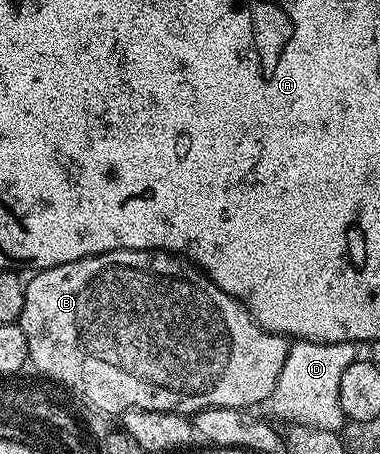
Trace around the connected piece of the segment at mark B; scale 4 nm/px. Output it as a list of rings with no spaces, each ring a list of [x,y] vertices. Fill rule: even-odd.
[[[112,250],[102,254],[92,254],[83,260],[71,260],[71,264],[59,264],[55,268],[38,270],[25,284],[25,299],[21,313],[20,327],[27,340],[29,362],[45,378],[53,382],[62,382],[69,390],[74,390],[86,407],[103,415],[127,413],[129,411],[153,411],[155,413],[192,416],[209,406],[223,408],[257,408],[257,405],[268,403],[275,382],[283,372],[283,362],[287,360],[290,339],[284,334],[271,334],[264,330],[250,316],[248,310],[236,302],[223,288],[219,288],[206,274],[184,257],[170,254],[167,250]]]

